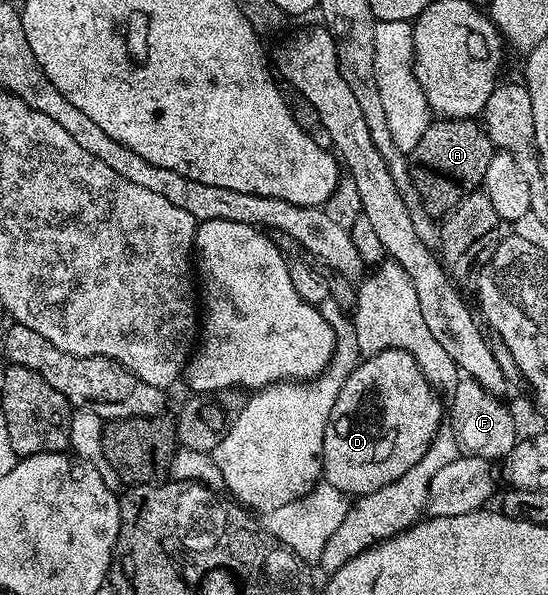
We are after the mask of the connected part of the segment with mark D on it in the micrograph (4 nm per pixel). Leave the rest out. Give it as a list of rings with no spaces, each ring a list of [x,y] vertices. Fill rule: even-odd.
[[[390,348],[384,352],[378,352],[376,356],[360,359],[359,365],[351,371],[349,378],[345,378],[345,386],[341,386],[341,394],[337,394],[337,402],[333,402],[333,410],[329,414],[329,422],[325,426],[322,475],[325,477],[326,483],[337,486],[337,490],[346,492],[348,497],[358,498],[365,494],[373,494],[373,490],[381,490],[381,486],[389,486],[389,482],[397,482],[397,478],[401,478],[401,474],[405,474],[405,470],[413,470],[413,466],[417,466],[417,462],[421,462],[425,450],[429,450],[433,438],[439,433],[440,428],[444,427],[445,404],[444,401],[442,404],[439,399],[441,399],[440,393],[420,373],[413,354],[400,348]]]

